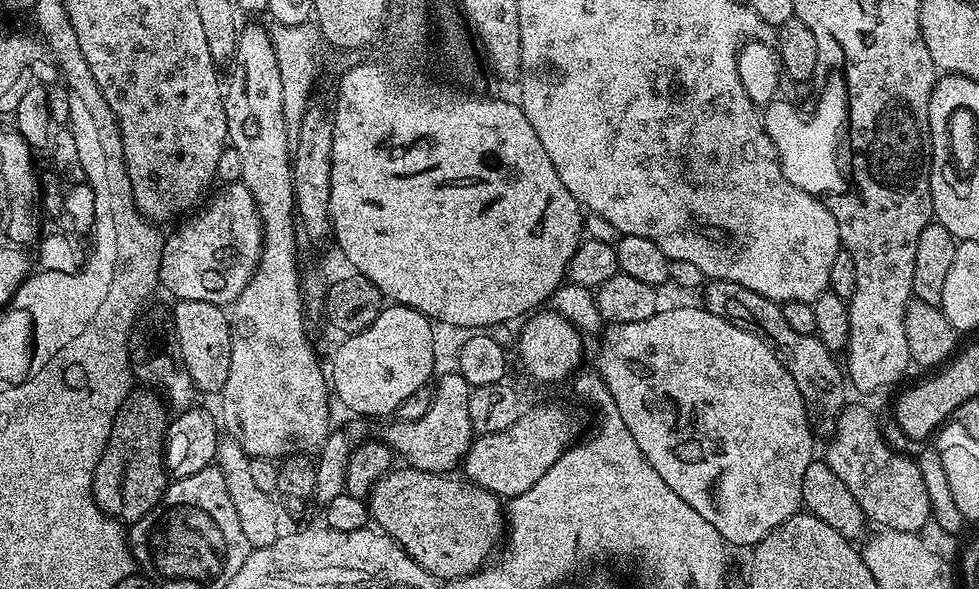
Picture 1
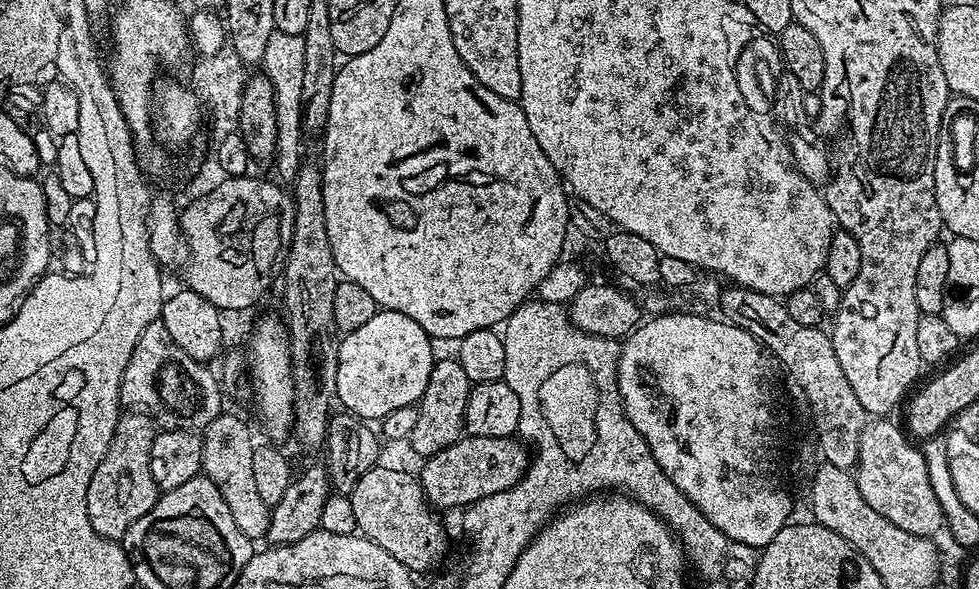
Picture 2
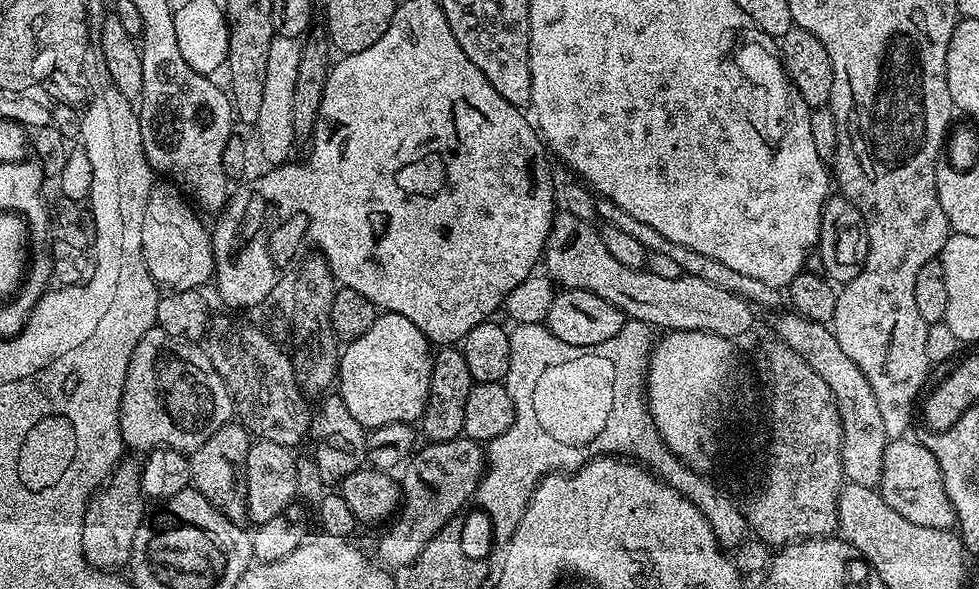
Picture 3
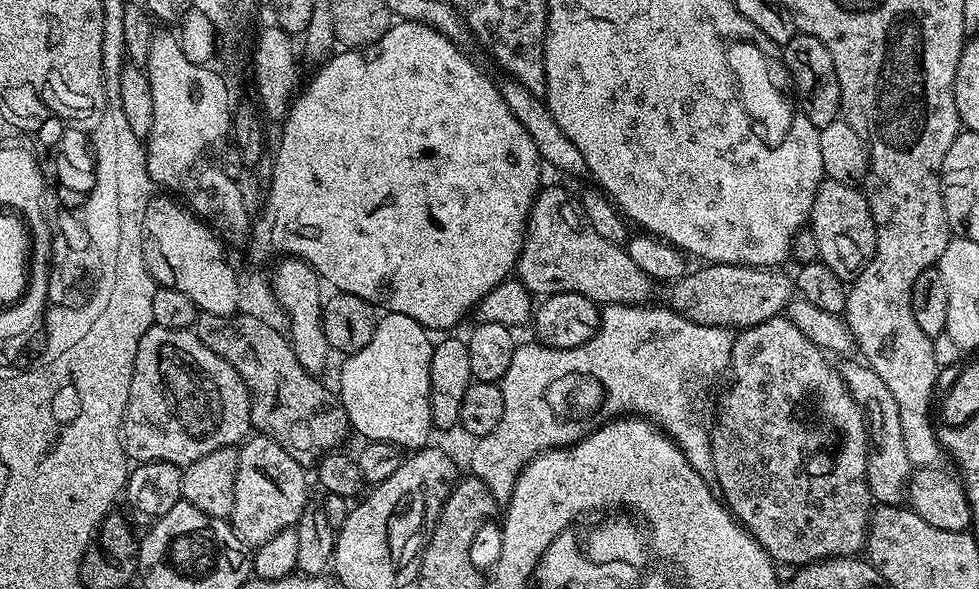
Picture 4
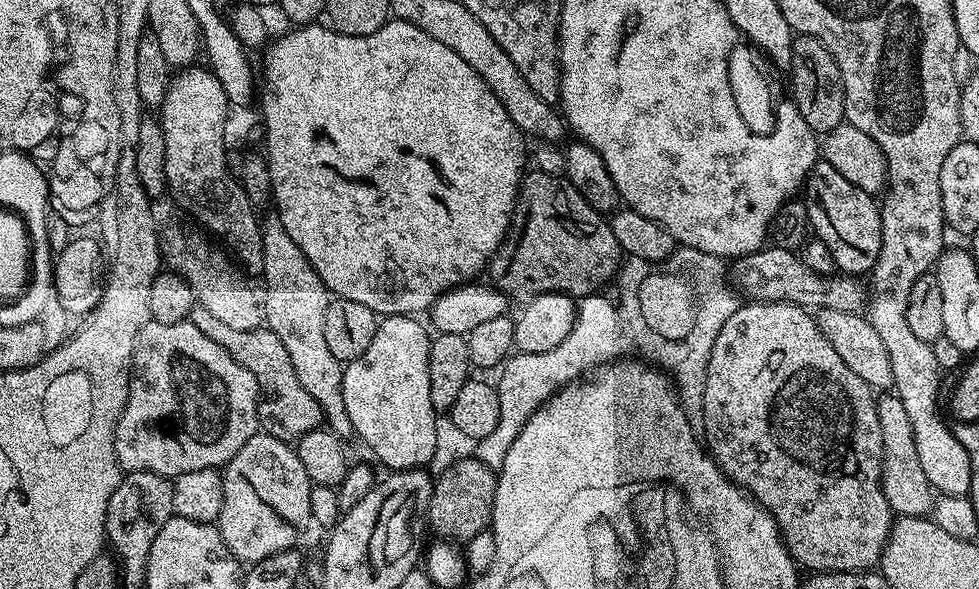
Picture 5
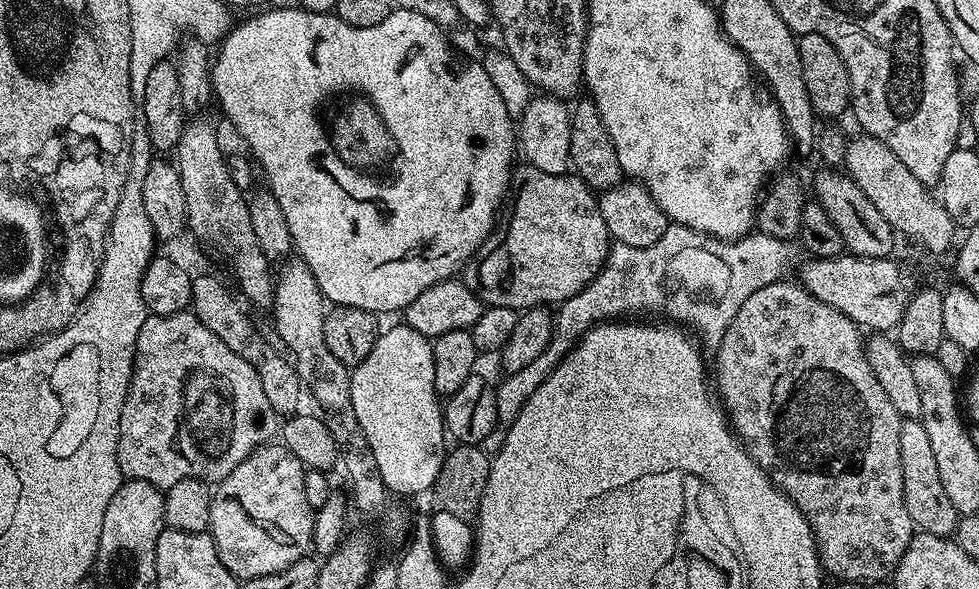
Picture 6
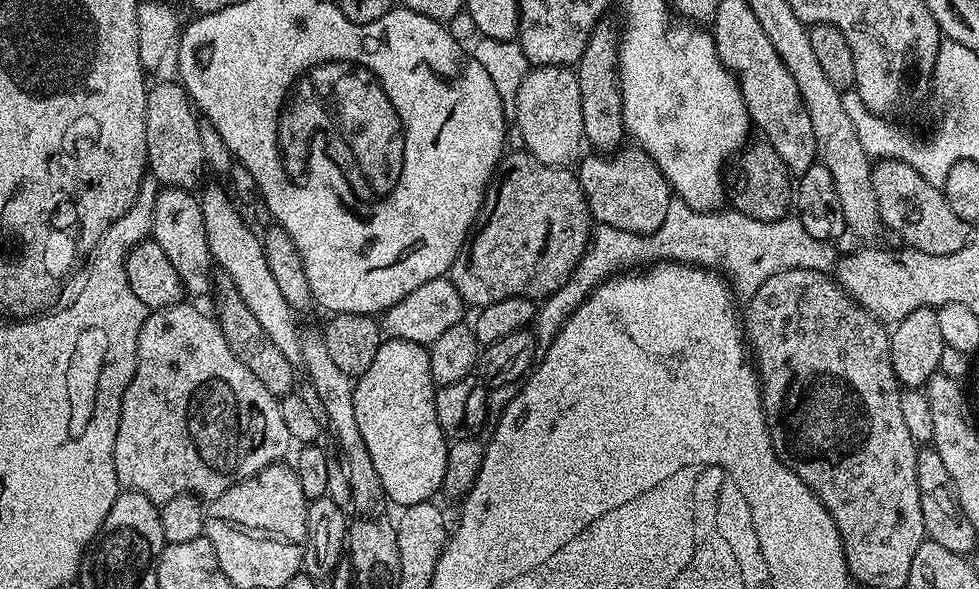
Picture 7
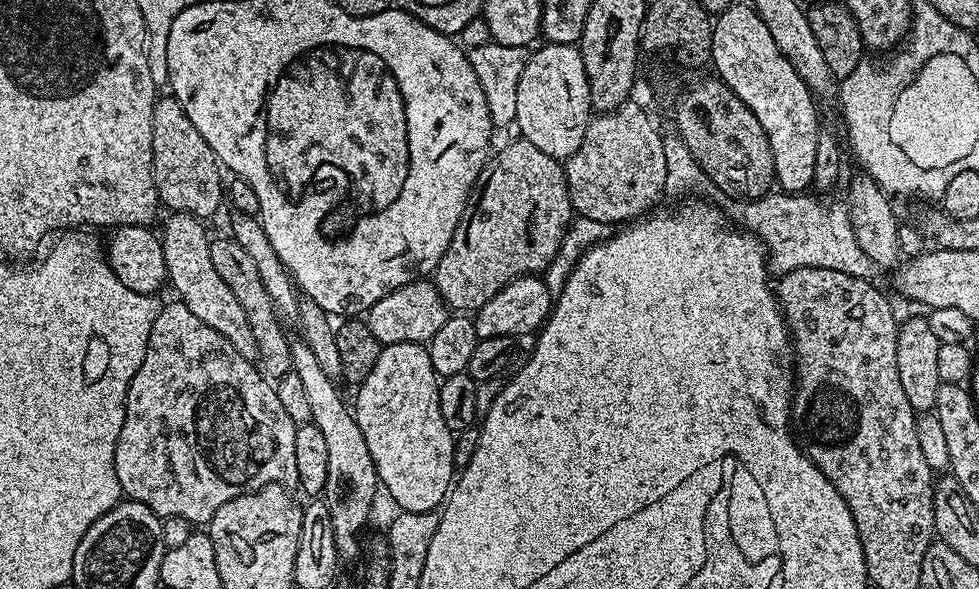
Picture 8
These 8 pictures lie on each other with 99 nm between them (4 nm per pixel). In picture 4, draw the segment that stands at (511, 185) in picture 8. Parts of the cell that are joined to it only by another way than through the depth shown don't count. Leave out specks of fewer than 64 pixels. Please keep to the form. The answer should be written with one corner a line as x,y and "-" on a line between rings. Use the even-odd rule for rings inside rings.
541,187
536,193
536,200
532,203
532,209
528,215
528,226
524,233
524,245
520,247
520,256
516,259
515,275
526,286
526,290
532,293
533,297
543,298
573,292
590,298
594,303
601,306
609,304
639,304
647,305
652,296
654,281
630,259
627,247
606,242
590,226
583,208
580,207
577,197
571,196
564,188

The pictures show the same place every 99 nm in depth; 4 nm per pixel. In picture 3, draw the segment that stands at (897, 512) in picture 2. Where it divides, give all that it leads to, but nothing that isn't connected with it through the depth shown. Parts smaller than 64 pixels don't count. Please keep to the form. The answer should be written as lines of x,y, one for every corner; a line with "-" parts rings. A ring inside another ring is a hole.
901,438
891,441
884,447
884,458
880,461
880,497
898,510
902,518
914,522
914,526
930,526
930,530
952,530
956,528
954,506
950,506
950,497
946,494
946,482
942,482
942,470
930,450
923,442
912,441
912,438

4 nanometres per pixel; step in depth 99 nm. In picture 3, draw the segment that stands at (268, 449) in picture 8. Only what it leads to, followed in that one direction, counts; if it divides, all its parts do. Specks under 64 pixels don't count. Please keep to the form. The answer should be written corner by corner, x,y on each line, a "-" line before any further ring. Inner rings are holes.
155,327
144,335
138,346
134,346
120,403
120,433
129,449
137,448
140,454
147,454
154,448
173,448
191,454
210,438
210,434
229,424
233,416
230,390
199,343
179,340

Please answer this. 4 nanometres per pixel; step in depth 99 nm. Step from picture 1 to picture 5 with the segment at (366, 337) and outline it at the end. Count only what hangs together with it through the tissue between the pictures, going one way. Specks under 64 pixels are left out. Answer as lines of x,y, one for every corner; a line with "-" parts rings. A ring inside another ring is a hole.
415,315
383,317
376,325
376,333
373,340
370,341
370,346
366,346
366,350
358,358
347,361
344,377
342,378
342,398
346,398
346,414
350,414
352,431
357,437
360,435
361,442
385,464
385,469
388,470
424,468
434,458
435,420
438,417
438,413
436,413
434,406
430,402
430,332
427,327
424,329
416,320
419,319

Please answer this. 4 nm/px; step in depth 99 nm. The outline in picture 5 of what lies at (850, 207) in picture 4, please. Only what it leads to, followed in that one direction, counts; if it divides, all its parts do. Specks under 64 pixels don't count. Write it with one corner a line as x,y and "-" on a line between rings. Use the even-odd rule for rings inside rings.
817,159
804,181
802,199
808,211
808,223
815,239
826,242
830,246
830,254
834,254
834,262
841,273
857,278
871,273
874,262
878,262
878,254
882,250
882,222
880,210
873,193
858,190
854,182
842,178
834,166
824,159

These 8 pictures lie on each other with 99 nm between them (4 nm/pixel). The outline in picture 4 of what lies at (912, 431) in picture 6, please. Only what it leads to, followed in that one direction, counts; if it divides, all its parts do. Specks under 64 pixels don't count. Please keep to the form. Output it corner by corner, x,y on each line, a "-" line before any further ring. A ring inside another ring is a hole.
844,358
839,361
840,377
846,382
846,386
852,391
854,399
860,403
864,410
866,423
870,433
871,447
868,449
868,465
866,466
866,478
868,479
868,489
872,495
873,501
877,505
881,504
900,504
906,496
906,477
909,475
910,469
913,467
910,458
906,454
906,442
902,438
902,426
900,425
900,415
898,414
898,402
894,402
894,394
890,394
890,390
886,386
886,382
882,382
882,378
878,378
878,374
874,374
874,370
859,359
848,360
852,358

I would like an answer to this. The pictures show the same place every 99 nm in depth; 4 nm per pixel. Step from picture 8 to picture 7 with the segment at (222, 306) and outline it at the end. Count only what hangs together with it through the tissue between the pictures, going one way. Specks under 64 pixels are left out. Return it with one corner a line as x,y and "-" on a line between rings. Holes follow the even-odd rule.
161,187
156,194
152,215
151,239
162,246
166,258
170,258
178,278
182,278
185,293
189,297
209,295
212,292
214,265
206,242
206,222
202,222
202,206
199,199
187,188

